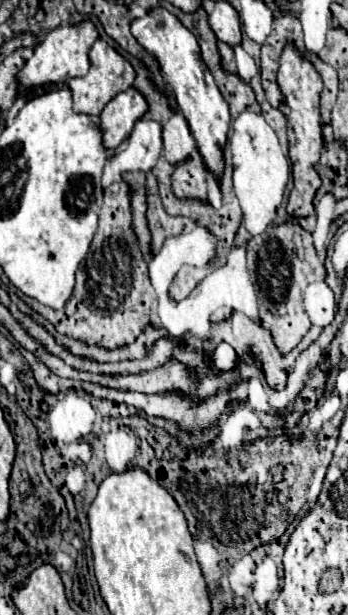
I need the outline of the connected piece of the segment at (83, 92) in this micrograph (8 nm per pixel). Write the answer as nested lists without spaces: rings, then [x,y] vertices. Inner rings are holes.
[[[97,39],[89,53],[89,73],[85,77],[75,77],[69,81],[69,89],[73,93],[73,111],[85,115],[99,115],[103,107],[121,91],[129,89],[135,79],[135,71],[127,59],[123,59],[113,47],[109,47],[103,39]]]

